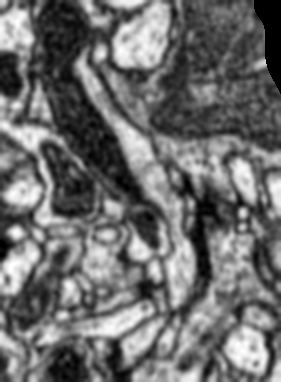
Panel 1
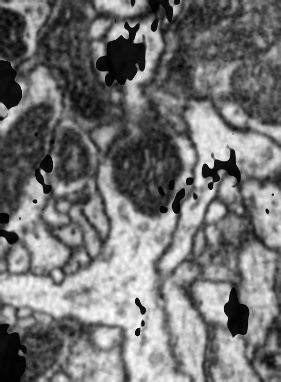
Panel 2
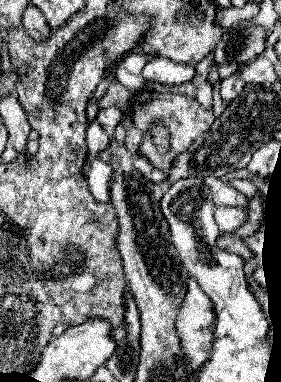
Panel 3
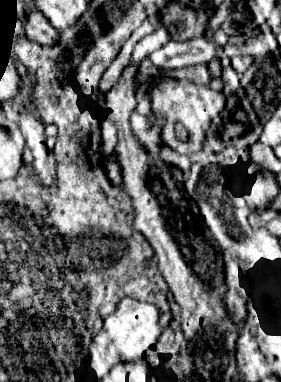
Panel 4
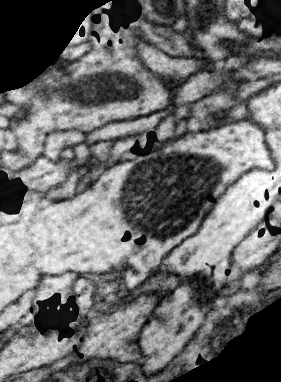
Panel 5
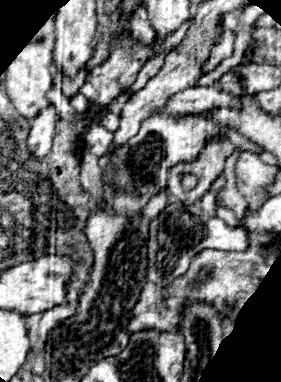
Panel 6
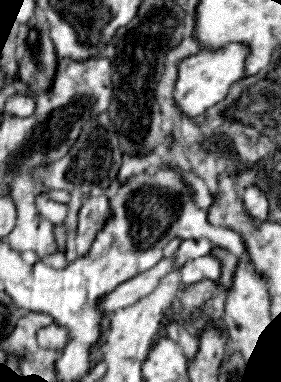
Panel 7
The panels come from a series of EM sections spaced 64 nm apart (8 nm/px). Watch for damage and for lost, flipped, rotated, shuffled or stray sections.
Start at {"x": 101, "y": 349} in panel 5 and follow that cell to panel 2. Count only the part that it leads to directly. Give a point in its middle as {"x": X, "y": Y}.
{"x": 260, "y": 306}

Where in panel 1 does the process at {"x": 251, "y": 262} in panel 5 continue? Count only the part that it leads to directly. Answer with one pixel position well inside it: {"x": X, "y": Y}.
{"x": 245, "y": 179}

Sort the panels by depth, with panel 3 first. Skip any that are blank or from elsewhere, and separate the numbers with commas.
3, 4, 1, 6, 7, 2, 5

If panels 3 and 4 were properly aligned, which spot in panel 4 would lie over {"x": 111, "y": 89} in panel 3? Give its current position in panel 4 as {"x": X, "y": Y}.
{"x": 120, "y": 78}

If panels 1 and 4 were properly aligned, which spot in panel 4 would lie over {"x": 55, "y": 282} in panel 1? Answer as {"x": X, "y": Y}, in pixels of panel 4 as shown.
{"x": 246, "y": 98}

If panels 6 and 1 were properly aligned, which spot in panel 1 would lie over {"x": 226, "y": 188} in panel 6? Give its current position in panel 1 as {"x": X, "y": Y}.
{"x": 70, "y": 258}

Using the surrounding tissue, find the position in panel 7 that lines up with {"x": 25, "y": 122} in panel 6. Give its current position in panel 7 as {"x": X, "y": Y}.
{"x": 271, "y": 223}

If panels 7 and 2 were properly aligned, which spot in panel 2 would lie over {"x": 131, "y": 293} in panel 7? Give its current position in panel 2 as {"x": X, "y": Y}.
{"x": 165, "y": 261}

